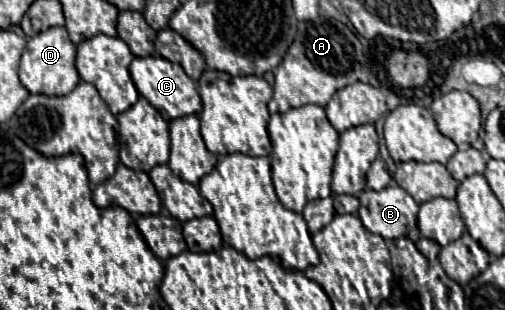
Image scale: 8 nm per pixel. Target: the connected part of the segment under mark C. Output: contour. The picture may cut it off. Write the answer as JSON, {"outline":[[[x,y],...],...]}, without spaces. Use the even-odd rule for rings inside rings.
{"outline":[[[154,55],[134,57],[130,63],[130,75],[138,93],[146,97],[150,105],[154,105],[154,109],[158,109],[168,121],[190,115],[190,113],[194,115],[200,113],[202,103],[200,103],[196,83],[184,73],[184,69],[178,63],[170,63],[164,57],[154,57]]]}

